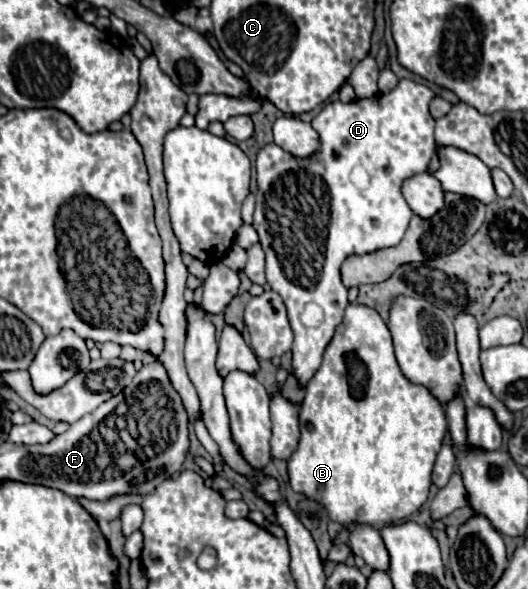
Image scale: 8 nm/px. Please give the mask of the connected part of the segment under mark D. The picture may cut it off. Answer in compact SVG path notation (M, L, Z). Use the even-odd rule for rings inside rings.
M400 80L388 94L376 94L350 104L336 100L322 108L322 112L314 118L314 130L322 140L322 148L316 156L296 158L276 144L268 144L258 152L258 192L252 226L256 228L266 254L266 280L270 288L282 296L288 312L290 328L294 332L290 372L302 388L320 368L324 350L348 306L348 290L340 282L342 260L350 254L396 246L408 228L412 210L400 188L406 178L426 172L434 154L434 118L428 112L432 96L434 92L424 84Z

